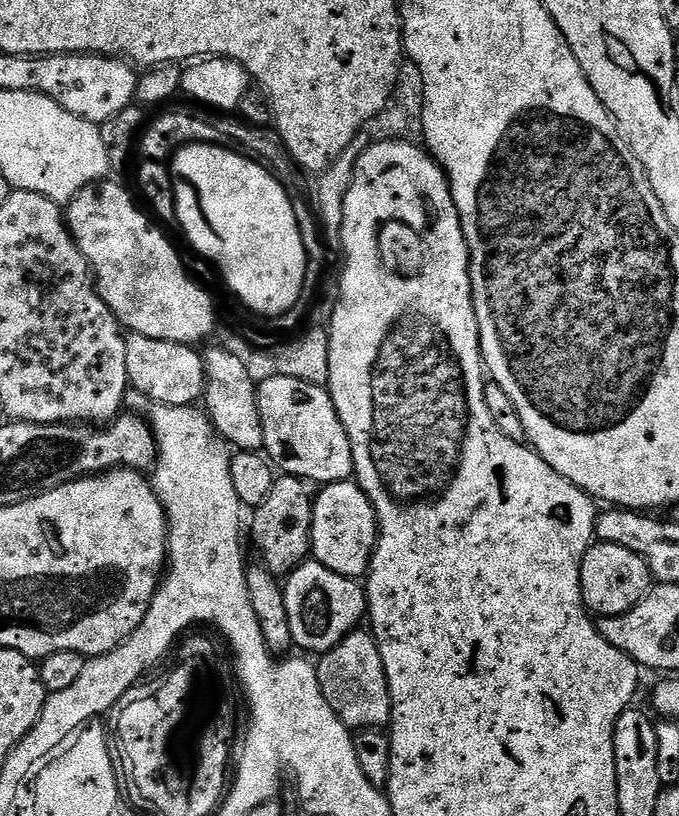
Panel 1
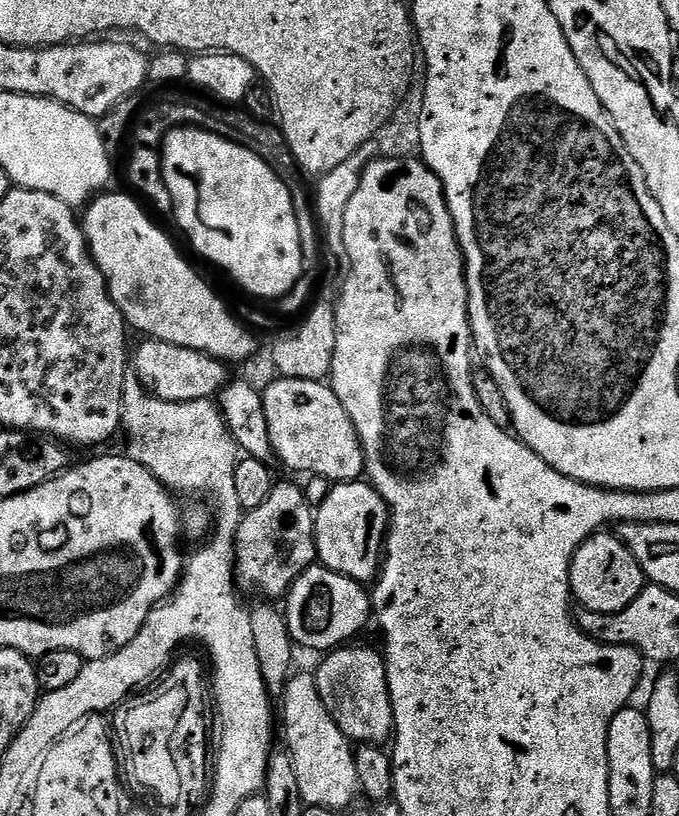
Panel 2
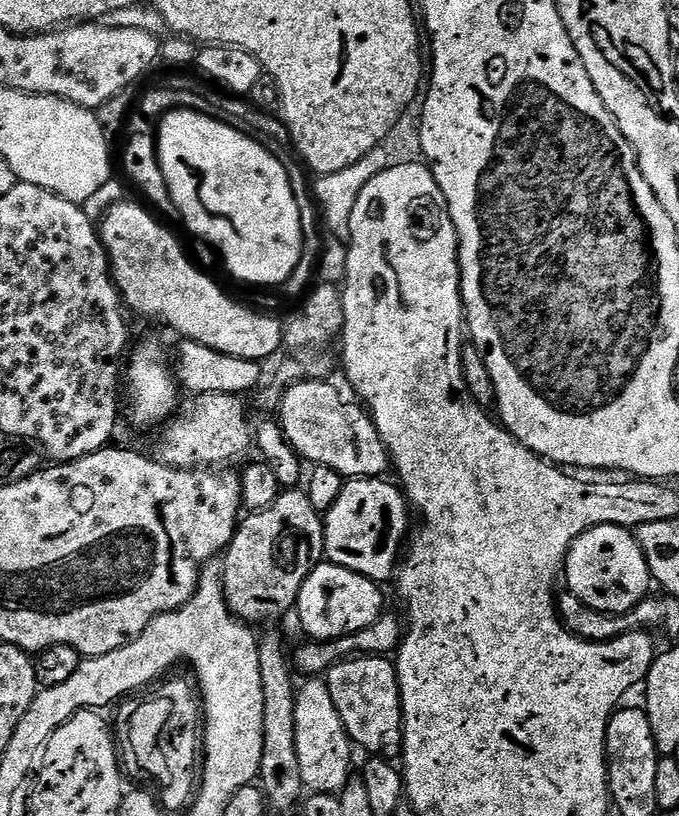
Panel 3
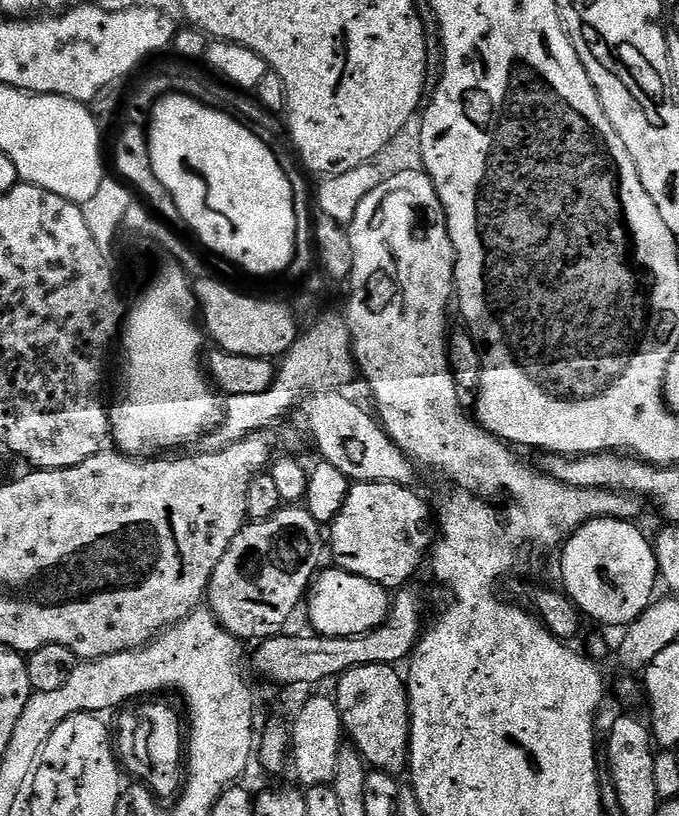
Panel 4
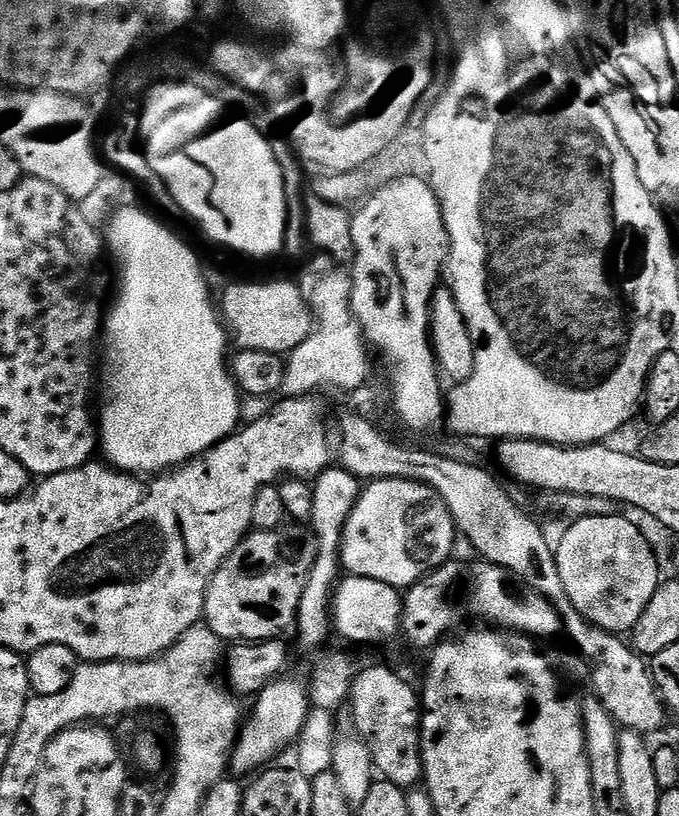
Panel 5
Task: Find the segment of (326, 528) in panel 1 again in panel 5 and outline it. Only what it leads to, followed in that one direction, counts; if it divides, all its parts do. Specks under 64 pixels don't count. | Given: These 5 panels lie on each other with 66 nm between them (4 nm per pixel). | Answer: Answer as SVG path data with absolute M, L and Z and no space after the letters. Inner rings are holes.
M373 479L361 491L344 527L340 543L343 571L386 582L391 588L407 590L429 572L447 564L453 555L458 531L451 514L447 510L436 512L436 506L436 492L424 484L410 480Z

